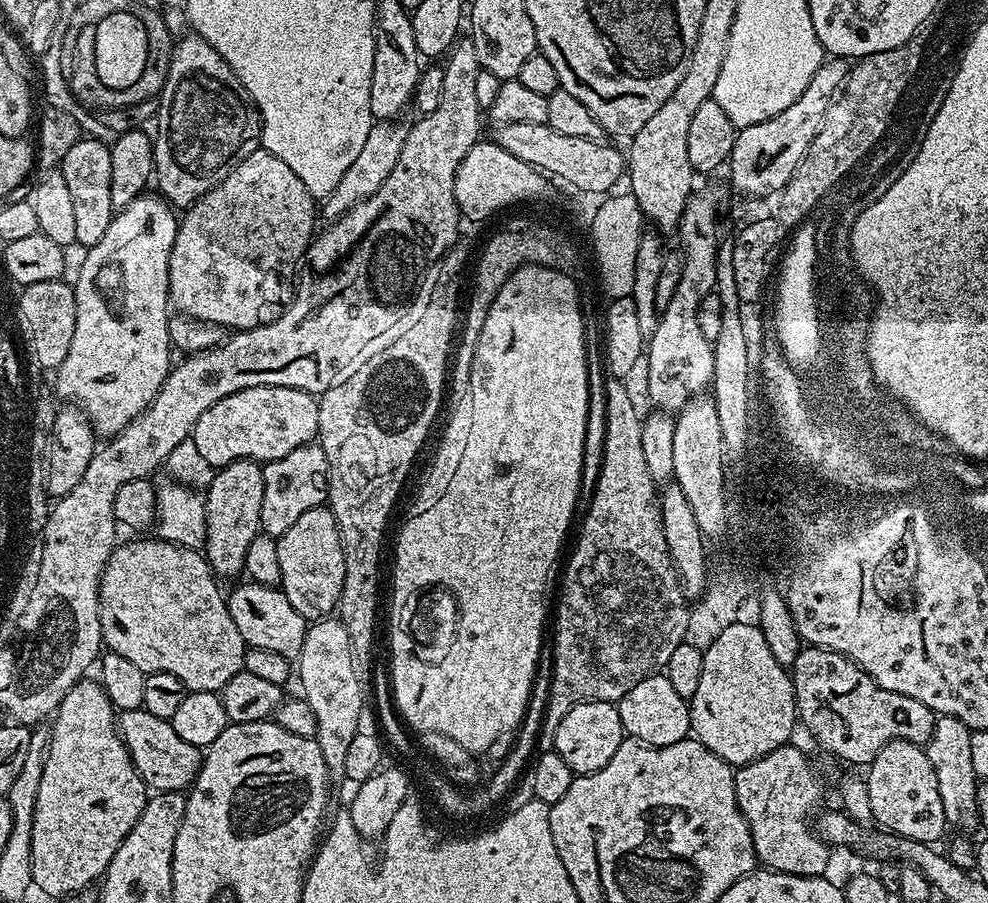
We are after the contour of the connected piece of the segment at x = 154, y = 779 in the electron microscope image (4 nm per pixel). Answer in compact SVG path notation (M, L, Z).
M142 707L119 713L118 731L138 774L153 793L178 792L187 789L196 781L202 763L201 749L178 738L169 721L154 718L154 714Z

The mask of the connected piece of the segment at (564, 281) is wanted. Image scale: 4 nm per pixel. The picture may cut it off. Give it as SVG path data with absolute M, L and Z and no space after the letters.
M528 264L525 268L519 268L498 290L498 298L494 298L494 306L490 306L490 314L486 316L486 323L482 325L482 334L478 334L480 345L474 350L474 366L470 366L470 382L468 383L468 394L466 399L471 403L470 423L472 436L469 437L469 450L466 454L466 462L460 465L460 471L454 477L450 491L438 502L427 505L427 508L417 514L409 515L409 520L400 528L400 553L396 556L396 561L392 564L392 609L388 612L388 648L392 651L392 662L390 661L392 698L395 701L395 708L400 719L413 733L420 732L425 728L428 732L437 732L440 736L445 736L448 740L453 740L457 749L475 754L484 754L492 747L500 736L500 731L511 733L520 724L527 710L528 699L531 696L532 682L535 678L537 665L541 663L540 639L544 636L544 587L548 584L548 575L552 572L552 567L556 564L556 559L560 556L560 547L564 544L564 535L568 532L568 527L574 524L572 515L576 509L576 495L580 485L580 475L582 474L582 462L584 452L584 439L586 438L586 414L588 413L588 370L585 341L586 320L580 313L580 292L581 289L566 274L562 274L553 268L543 268L537 264Z

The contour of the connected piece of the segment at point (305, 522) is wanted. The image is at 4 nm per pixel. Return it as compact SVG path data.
M321 506L306 510L306 514L302 514L290 530L277 539L276 545L278 566L282 570L278 587L286 594L290 606L294 606L294 610L309 622L331 617L337 611L346 574L338 522L331 508Z

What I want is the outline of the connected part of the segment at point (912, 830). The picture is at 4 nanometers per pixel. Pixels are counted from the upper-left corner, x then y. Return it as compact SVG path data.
M895 740L878 750L872 763L867 765L866 772L872 820L895 836L935 845L936 839L946 832L946 825L942 798L938 795L938 781L934 778L934 766L930 766L927 751L914 742Z

